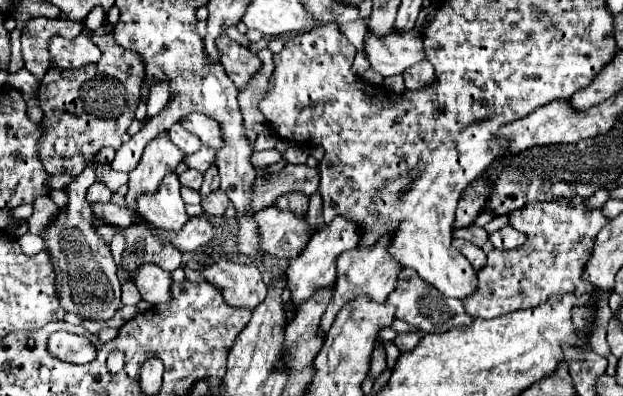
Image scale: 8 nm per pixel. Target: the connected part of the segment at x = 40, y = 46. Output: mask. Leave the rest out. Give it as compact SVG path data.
M30 19L22 31L22 57L24 67L40 81L52 67L52 53L48 41L54 35L74 39L80 35L80 23L74 21L54 21L54 19Z

